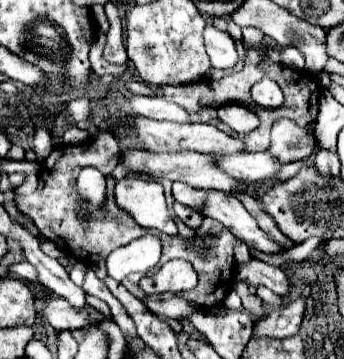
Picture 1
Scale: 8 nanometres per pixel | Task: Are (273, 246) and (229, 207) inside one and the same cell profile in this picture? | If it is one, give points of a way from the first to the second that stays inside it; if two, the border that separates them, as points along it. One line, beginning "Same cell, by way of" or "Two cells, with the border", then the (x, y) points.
Same cell, by way of (272, 246)

